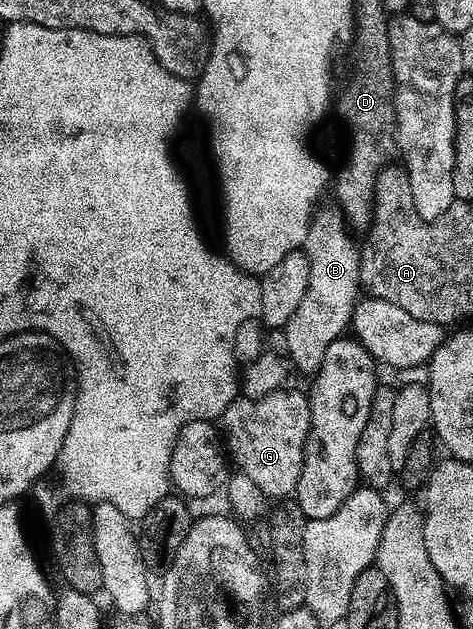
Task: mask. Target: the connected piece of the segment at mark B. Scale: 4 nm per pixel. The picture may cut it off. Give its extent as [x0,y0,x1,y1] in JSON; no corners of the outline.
[283,207,363,374]

